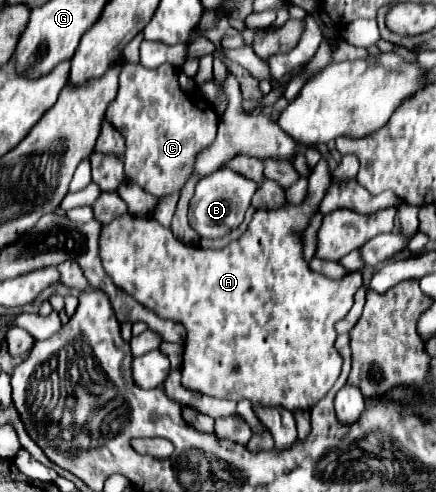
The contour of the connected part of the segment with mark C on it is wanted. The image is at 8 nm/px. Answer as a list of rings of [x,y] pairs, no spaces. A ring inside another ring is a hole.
[[[124,64],[120,90],[106,110],[106,120],[126,140],[126,178],[154,196],[164,196],[184,186],[196,154],[214,142],[218,130],[218,114],[212,112],[202,94],[198,96],[196,88],[182,88],[180,70],[170,64],[154,70],[140,64]]]

